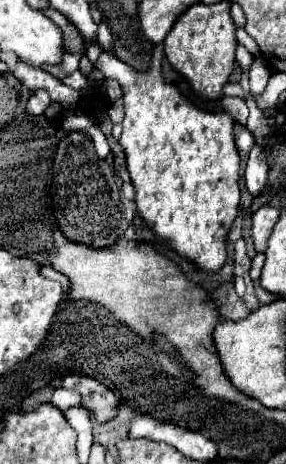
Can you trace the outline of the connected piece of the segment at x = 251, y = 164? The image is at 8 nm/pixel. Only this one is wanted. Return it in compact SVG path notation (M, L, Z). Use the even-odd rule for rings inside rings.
M252 149L244 177L246 177L246 187L250 195L260 197L268 181L268 163L264 157L264 149Z

